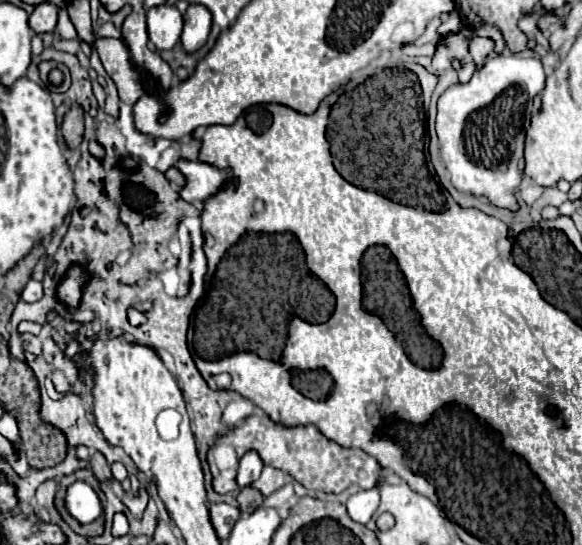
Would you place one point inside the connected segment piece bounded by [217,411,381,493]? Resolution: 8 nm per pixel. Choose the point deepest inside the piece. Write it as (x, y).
(316, 462)

